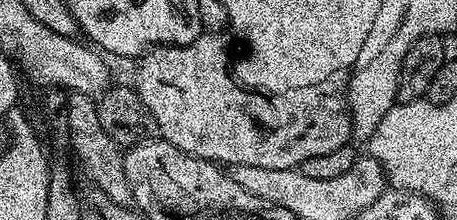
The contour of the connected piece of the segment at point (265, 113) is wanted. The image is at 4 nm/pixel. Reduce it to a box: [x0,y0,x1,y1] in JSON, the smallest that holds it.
[134,33,357,170]

